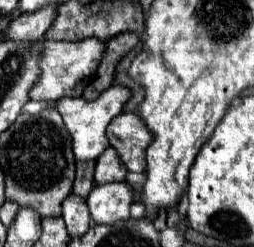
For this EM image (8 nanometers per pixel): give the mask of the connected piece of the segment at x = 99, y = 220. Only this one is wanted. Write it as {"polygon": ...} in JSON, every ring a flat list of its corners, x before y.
{"polygon":[[108,183,94,187,86,203,92,225,114,225,130,217,132,187,128,183]]}

